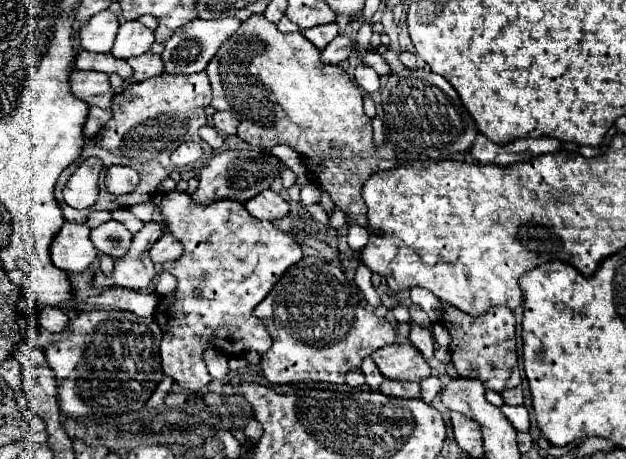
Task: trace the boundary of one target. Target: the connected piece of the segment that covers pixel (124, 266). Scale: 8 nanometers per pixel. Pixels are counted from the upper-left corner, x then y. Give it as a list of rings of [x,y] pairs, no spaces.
[[[148,222],[138,234],[134,234],[134,240],[126,258],[116,260],[114,264],[114,270],[110,274],[110,284],[126,286],[132,290],[148,288],[152,278],[156,276],[148,250],[164,234],[164,228],[166,226],[160,226],[158,222]]]

